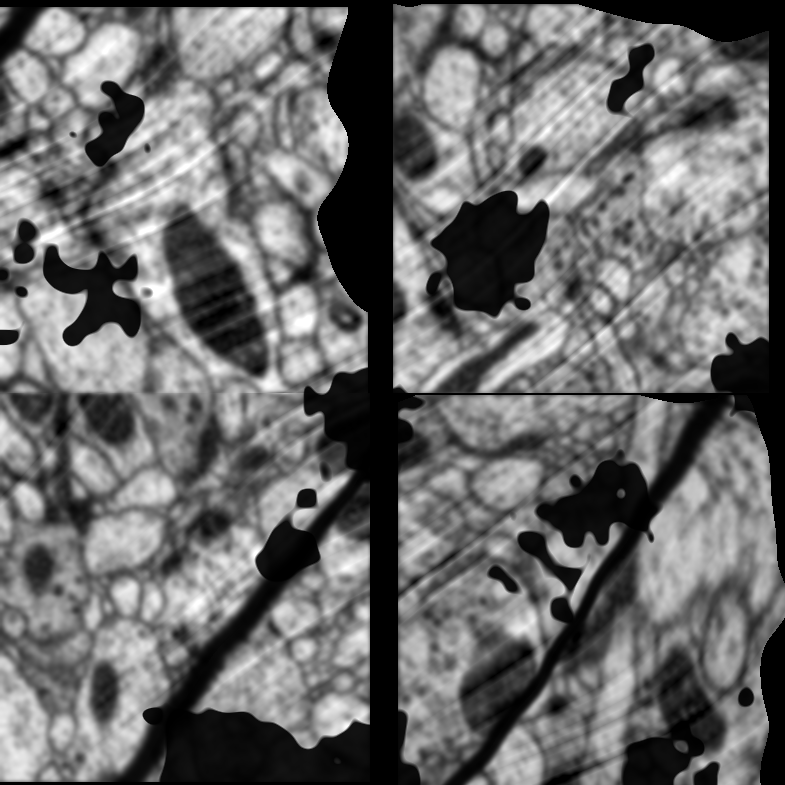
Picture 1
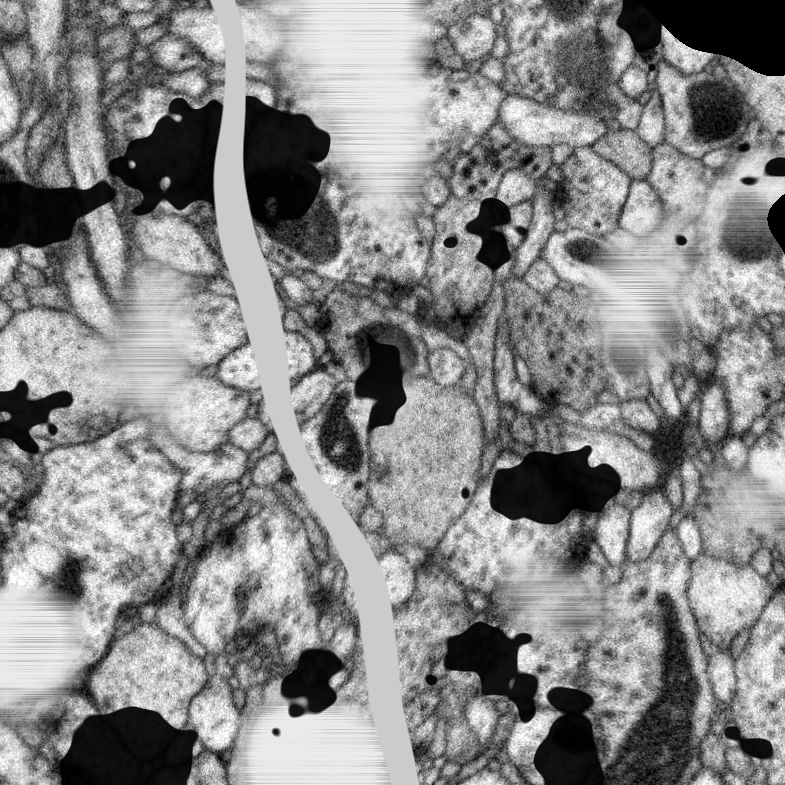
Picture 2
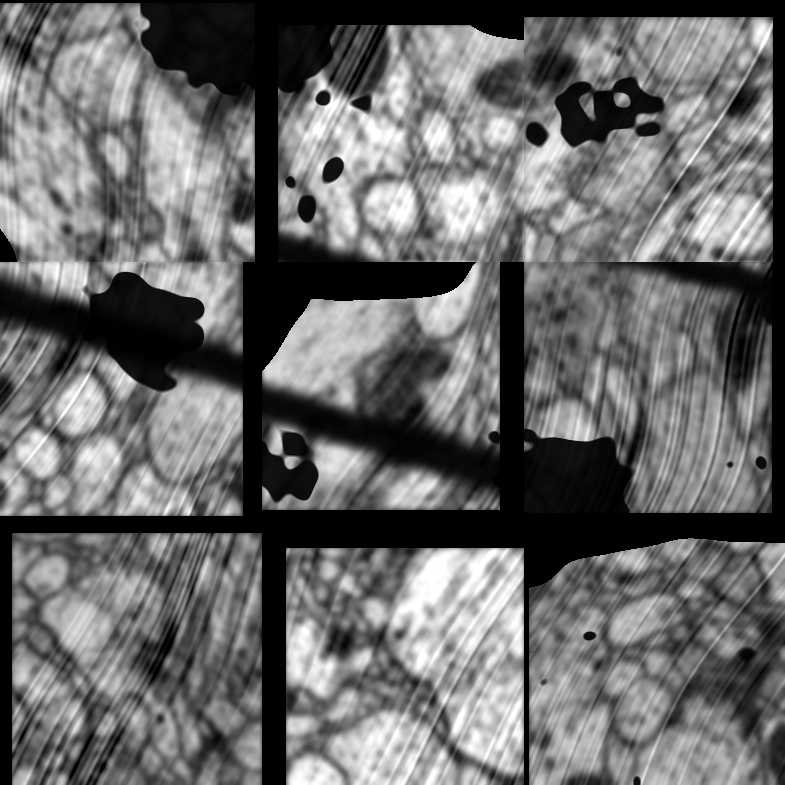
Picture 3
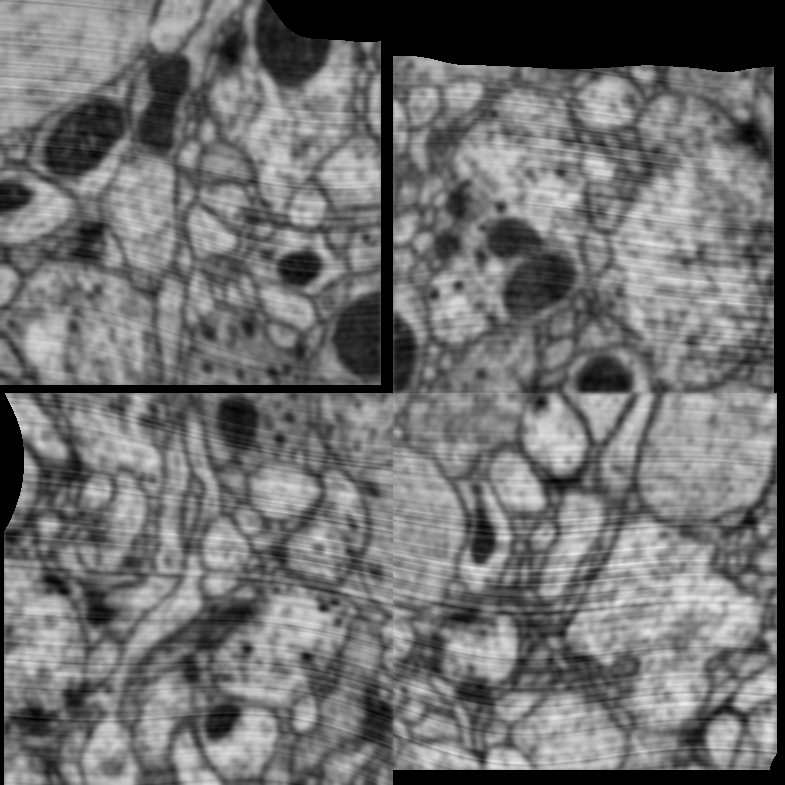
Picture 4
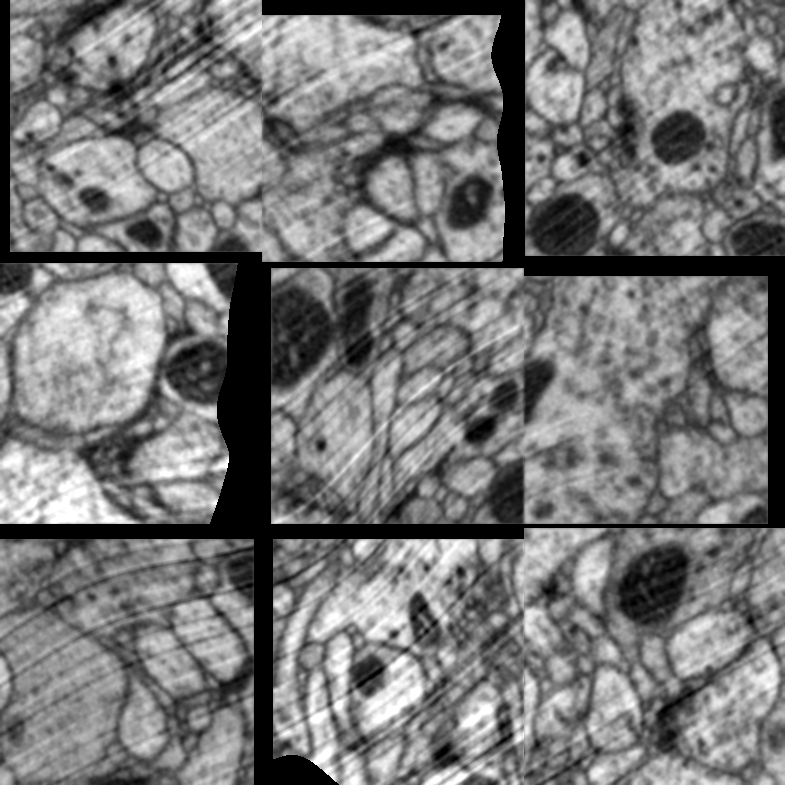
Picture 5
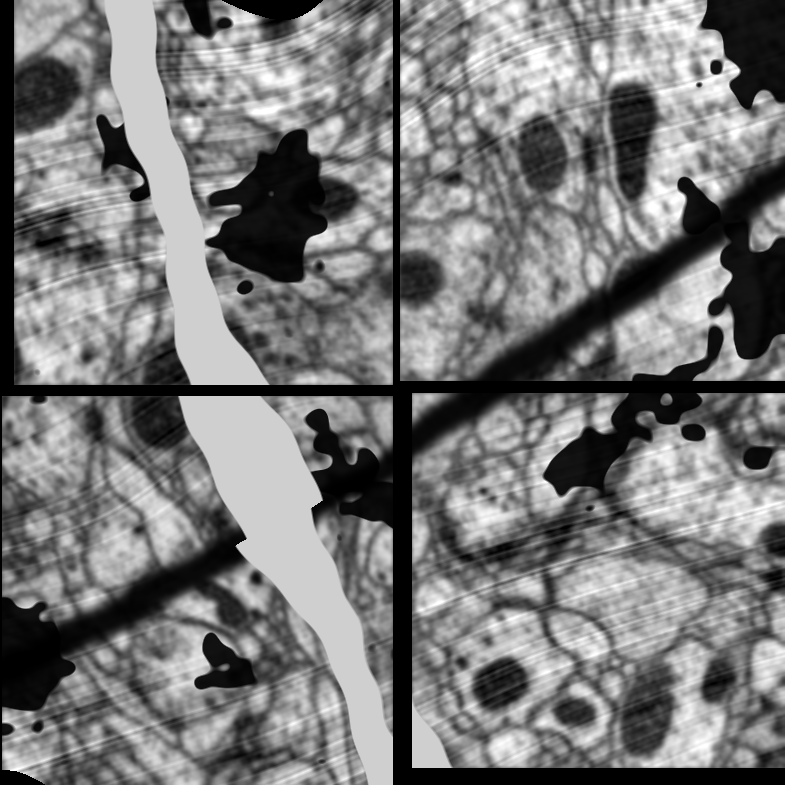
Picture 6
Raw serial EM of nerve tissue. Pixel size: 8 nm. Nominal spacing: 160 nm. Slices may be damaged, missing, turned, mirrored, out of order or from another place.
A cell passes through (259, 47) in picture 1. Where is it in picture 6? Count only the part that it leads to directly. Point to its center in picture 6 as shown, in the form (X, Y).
(692, 302)

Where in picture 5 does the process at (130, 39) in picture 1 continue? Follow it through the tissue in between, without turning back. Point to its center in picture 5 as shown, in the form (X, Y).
(206, 781)

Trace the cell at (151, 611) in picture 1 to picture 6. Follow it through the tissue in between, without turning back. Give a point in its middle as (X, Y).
(177, 545)

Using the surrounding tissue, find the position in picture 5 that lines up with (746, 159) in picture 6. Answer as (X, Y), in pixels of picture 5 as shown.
(656, 413)

